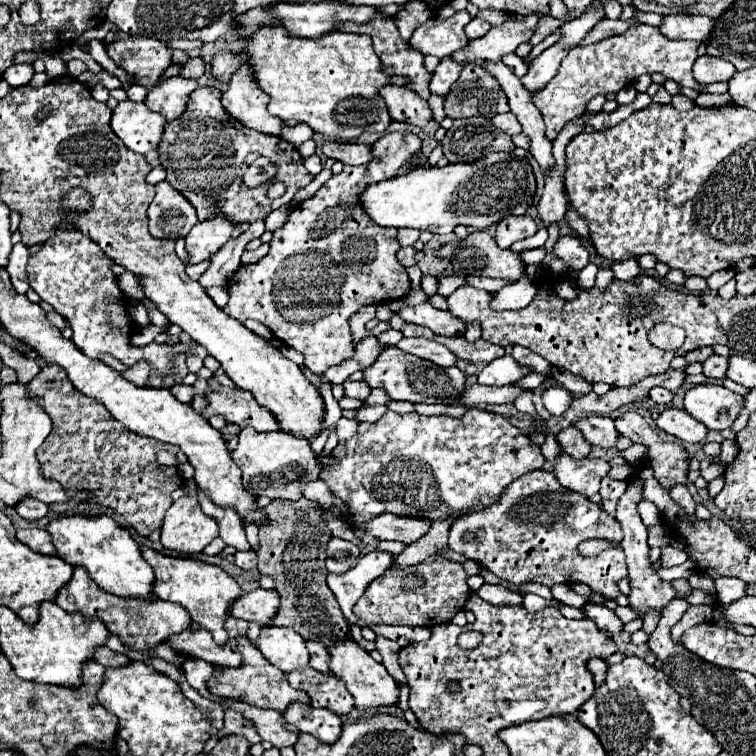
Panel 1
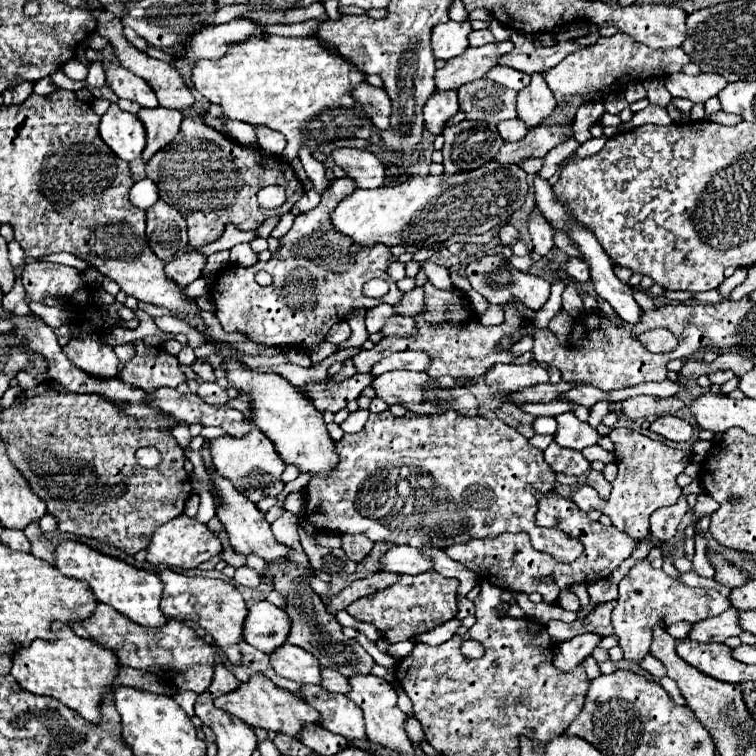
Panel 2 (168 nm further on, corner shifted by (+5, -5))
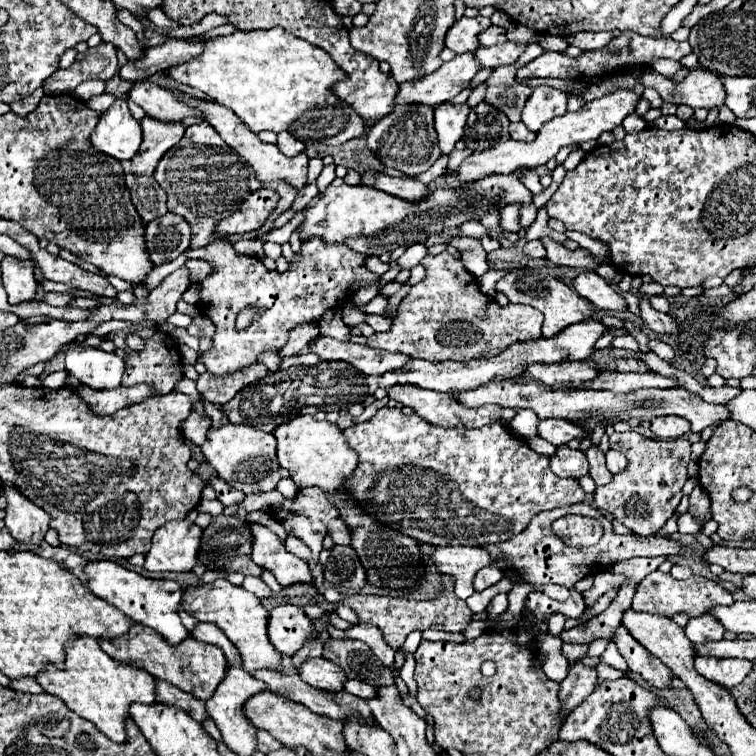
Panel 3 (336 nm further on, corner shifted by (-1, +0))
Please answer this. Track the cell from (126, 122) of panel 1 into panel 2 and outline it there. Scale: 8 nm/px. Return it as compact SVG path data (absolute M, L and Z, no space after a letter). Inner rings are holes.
M112 103L110 109L102 115L98 131L120 159L134 161L142 157L146 147L146 131L134 113L122 111L116 103Z

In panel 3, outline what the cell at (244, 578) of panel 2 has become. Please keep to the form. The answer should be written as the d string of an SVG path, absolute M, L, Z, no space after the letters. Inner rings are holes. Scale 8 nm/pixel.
M246 576L244 578L244 584L242 584L244 590L256 594L258 598L272 598L272 590L264 584L262 578L254 578L254 576Z

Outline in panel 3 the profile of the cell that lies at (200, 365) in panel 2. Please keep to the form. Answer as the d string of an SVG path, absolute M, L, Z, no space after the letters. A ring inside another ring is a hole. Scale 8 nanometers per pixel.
M258 188L252 192L240 206L238 214L222 220L216 226L216 238L198 250L186 250L186 258L206 260L212 266L212 272L200 282L200 312L210 318L216 326L214 348L200 354L206 370L210 374L228 374L242 366L256 362L256 356L264 350L280 350L288 332L296 324L320 322L326 310L338 308L338 304L350 298L358 288L368 286L378 280L378 274L372 274L366 266L364 254L350 250L348 246L326 246L324 242L302 242L302 254L294 256L294 262L284 274L276 270L270 272L258 258L238 254L226 236L255 231L260 228L270 213L276 208L279 195L268 188ZM256 306L258 314L250 326L242 332L236 332L236 316L242 308Z

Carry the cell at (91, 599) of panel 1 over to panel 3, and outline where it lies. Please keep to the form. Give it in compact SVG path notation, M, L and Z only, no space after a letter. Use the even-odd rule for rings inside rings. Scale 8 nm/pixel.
M132 624L130 634L122 636L122 638L112 638L112 642L100 640L100 646L110 658L114 658L122 664L132 664L136 668L142 668L148 674L152 674L154 678L166 680L172 686L186 690L188 694L192 694L194 698L200 698L200 700L208 700L214 694L214 690L222 682L222 678L226 676L226 668L228 668L222 650L218 650L216 646L198 642L192 636L186 638L178 646L170 646L164 638L158 638L158 634L154 634L148 628L138 626L138 624Z

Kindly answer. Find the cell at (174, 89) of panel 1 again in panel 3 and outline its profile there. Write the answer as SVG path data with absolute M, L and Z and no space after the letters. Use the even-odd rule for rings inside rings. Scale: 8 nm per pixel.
M142 118L142 144L136 156L130 160L130 172L134 176L152 176L162 156L182 138L184 124L154 122L154 118Z

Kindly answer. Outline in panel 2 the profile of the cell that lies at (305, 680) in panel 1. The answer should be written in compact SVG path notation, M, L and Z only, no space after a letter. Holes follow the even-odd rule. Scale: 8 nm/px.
M302 685L300 695L316 711L320 711L320 725L346 739L362 739L364 721L362 711L346 695L324 691L320 685Z

